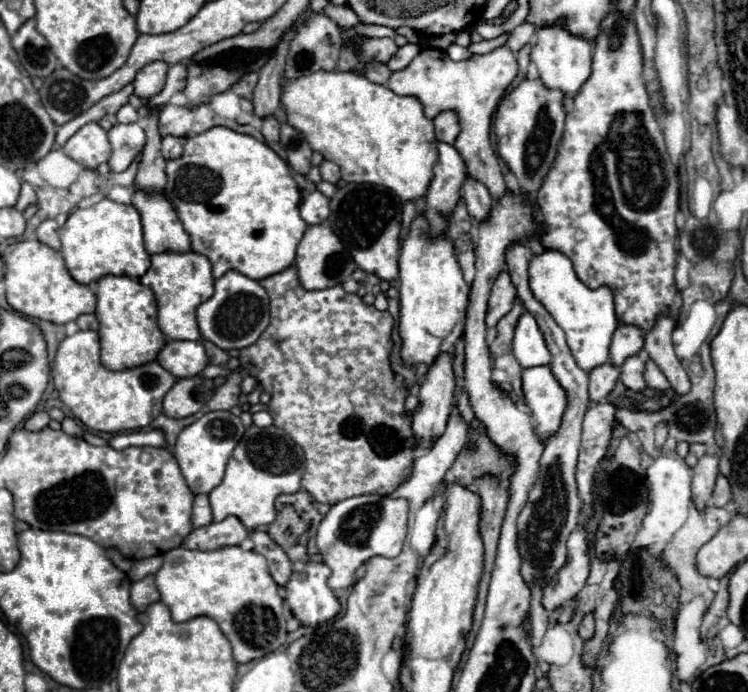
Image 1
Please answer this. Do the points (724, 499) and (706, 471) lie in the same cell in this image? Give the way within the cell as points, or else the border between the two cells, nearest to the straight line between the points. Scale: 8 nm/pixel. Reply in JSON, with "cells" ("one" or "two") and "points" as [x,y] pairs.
{"cells":"two","points":[[711,505],[711,499],[713,496],[715,483],[719,474]]}

